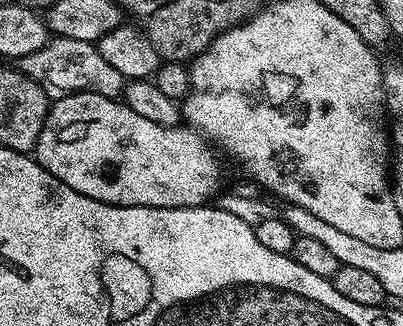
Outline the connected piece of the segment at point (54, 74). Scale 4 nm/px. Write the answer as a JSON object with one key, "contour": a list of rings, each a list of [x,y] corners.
{"contour":[[[52,36],[47,44],[33,51],[33,55],[18,58],[17,67],[37,82],[51,99],[68,97],[71,93],[96,93],[118,98],[125,88],[121,71],[116,71],[92,42],[81,39]]]}

